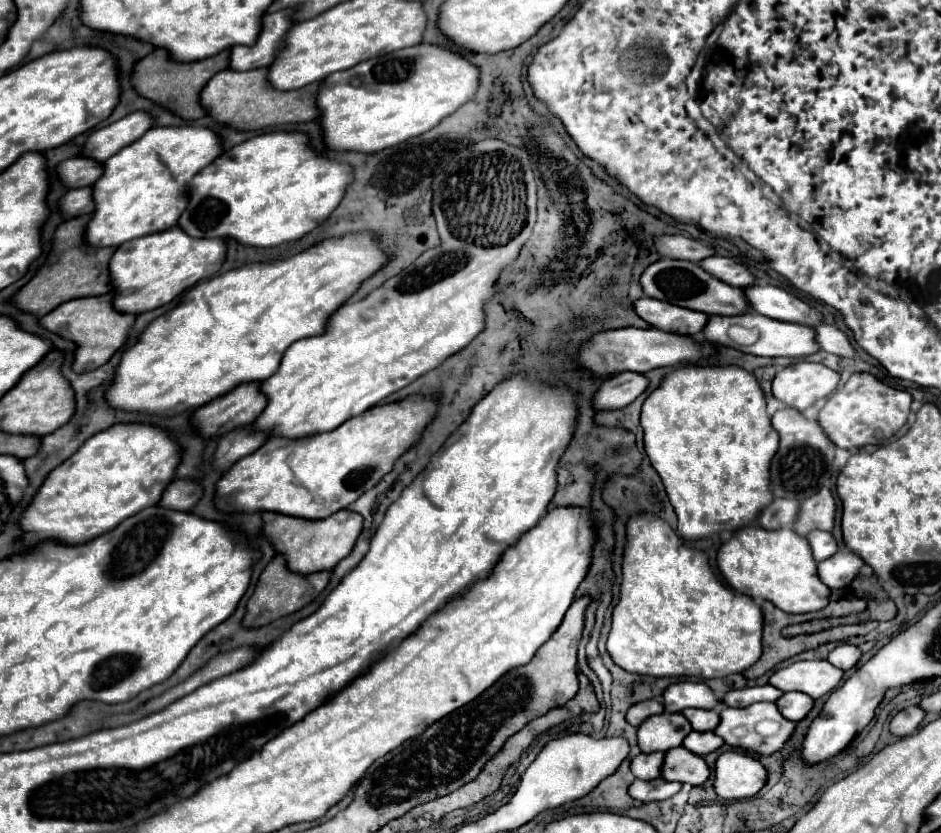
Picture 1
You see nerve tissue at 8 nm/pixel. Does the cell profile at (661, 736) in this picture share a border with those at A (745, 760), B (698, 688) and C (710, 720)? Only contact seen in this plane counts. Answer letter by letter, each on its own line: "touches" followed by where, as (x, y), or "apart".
A: apart
B: touches (672, 712)
C: touches (688, 720)

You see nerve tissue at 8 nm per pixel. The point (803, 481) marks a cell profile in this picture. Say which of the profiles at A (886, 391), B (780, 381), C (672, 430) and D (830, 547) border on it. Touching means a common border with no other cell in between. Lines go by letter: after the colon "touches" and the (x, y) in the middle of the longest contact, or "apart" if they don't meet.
A: touches (826, 434)
B: touches (793, 408)
C: touches (772, 456)
D: apart

